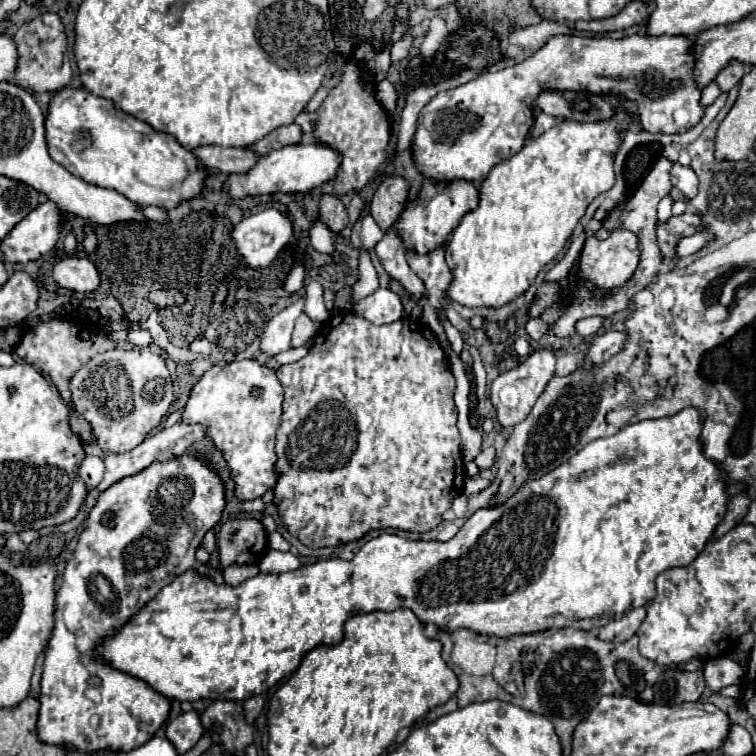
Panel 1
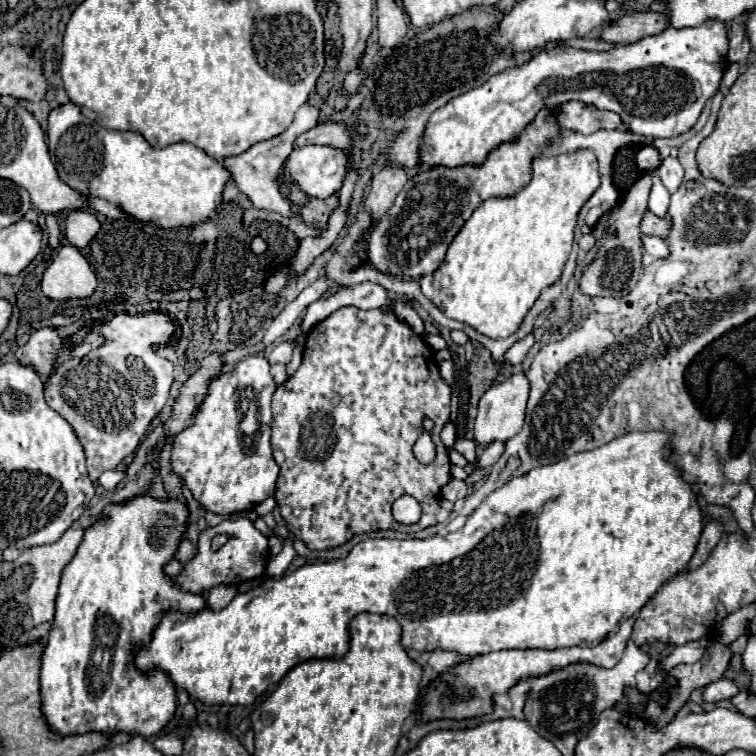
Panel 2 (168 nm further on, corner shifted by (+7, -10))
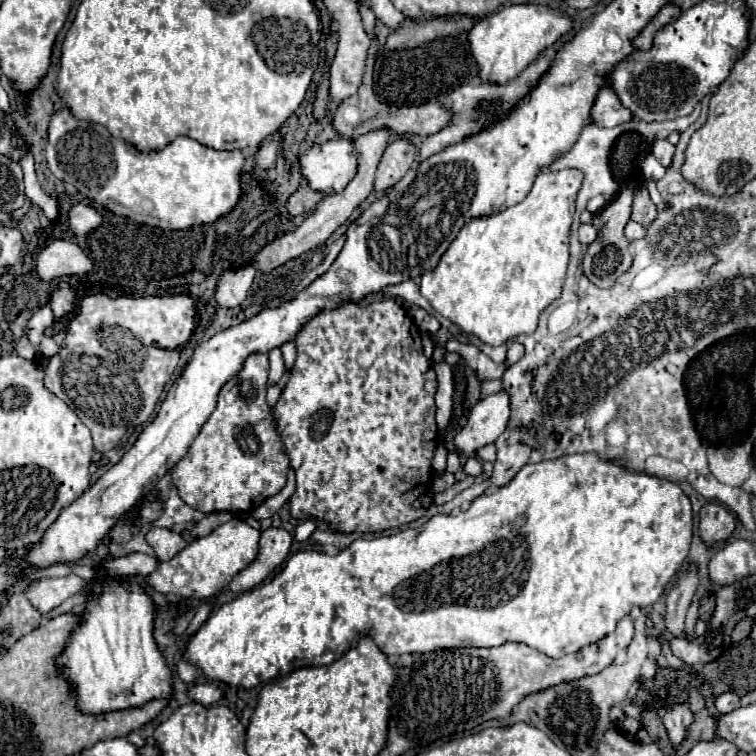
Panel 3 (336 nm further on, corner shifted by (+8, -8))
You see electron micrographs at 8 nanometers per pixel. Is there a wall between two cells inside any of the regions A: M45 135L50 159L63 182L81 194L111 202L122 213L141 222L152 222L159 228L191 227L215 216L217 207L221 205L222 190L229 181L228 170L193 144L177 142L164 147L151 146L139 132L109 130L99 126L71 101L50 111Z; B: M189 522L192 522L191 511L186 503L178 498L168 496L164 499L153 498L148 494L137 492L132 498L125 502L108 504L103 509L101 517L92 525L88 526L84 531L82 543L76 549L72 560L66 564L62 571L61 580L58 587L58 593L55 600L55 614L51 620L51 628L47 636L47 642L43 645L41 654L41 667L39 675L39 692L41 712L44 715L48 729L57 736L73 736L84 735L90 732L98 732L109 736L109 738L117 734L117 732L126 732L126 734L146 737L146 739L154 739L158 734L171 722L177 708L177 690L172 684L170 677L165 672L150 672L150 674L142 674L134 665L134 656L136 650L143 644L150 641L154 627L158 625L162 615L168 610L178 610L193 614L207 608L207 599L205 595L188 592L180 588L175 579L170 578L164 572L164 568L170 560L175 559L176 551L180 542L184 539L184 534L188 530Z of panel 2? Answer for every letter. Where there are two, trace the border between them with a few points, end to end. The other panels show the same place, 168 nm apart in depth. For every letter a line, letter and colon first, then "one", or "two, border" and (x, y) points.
A: one
B: one

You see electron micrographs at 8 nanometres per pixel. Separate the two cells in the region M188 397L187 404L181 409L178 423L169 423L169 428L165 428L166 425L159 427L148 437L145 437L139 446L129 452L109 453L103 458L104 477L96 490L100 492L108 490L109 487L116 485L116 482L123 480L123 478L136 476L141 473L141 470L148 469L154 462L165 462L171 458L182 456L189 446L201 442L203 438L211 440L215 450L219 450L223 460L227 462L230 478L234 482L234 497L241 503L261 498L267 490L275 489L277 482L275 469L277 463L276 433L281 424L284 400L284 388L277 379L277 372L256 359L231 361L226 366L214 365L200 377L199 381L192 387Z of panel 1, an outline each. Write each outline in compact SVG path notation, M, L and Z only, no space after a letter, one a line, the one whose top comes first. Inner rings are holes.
M256 359L231 361L226 366L214 365L200 377L188 397L187 404L181 409L180 422L203 427L205 438L221 452L234 482L234 497L242 503L261 498L267 490L274 490L277 482L276 433L281 424L284 400L284 388L277 379L277 372Z
M180 421L178 423L169 423L168 425L169 428L165 428L166 425L163 425L150 433L139 446L129 452L121 454L109 453L105 456L103 458L104 477L102 482L96 487L96 490L100 492L108 490L109 487L116 485L116 482L123 480L123 478L136 476L141 473L141 470L148 469L154 462L165 462L171 458L182 456L189 446L197 444L197 442L201 442L205 438L205 432L200 425L182 424Z

